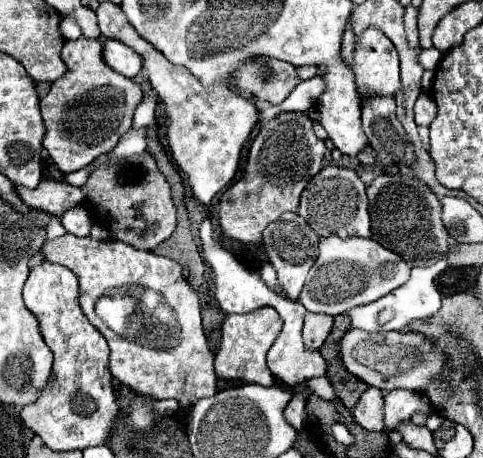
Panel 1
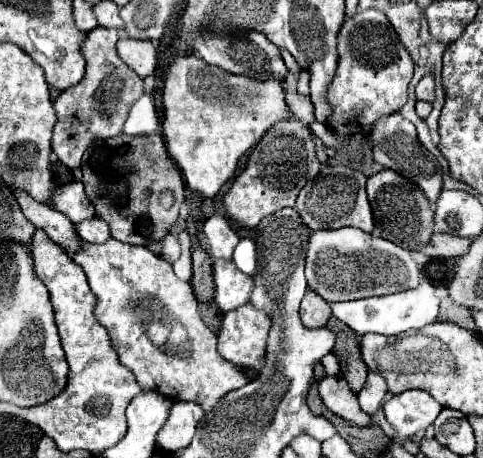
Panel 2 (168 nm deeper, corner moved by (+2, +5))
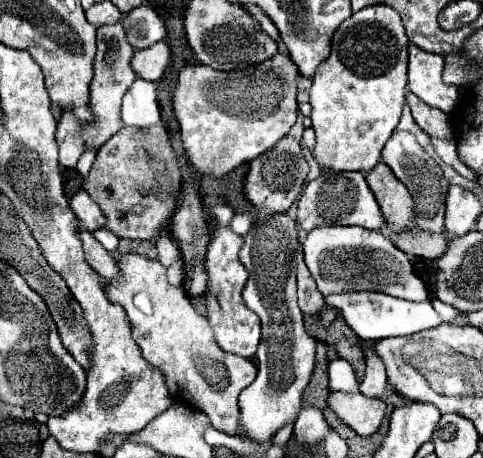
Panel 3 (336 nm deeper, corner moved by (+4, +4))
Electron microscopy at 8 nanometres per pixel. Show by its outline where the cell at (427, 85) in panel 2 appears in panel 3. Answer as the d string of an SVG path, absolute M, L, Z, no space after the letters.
M410 45L408 89L426 105L450 113L460 101L460 87L450 87L442 81L442 55L426 53Z

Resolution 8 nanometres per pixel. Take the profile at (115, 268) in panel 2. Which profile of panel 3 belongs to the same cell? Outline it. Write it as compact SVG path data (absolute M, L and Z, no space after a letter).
M138 253L118 255L116 263L118 263L120 273L116 279L104 281L104 293L110 303L118 303L126 311L126 317L132 325L132 337L134 337L136 345L142 349L142 357L152 367L162 371L166 387L168 387L174 403L182 403L192 409L204 411L210 417L214 429L224 431L228 435L236 435L238 433L236 423L238 423L238 413L240 413L238 411L238 395L256 377L256 367L252 365L252 361L248 361L240 355L234 355L234 353L226 353L218 347L208 319L202 315L196 315L184 287L174 287L168 283L164 265L160 265L158 261L146 259Z

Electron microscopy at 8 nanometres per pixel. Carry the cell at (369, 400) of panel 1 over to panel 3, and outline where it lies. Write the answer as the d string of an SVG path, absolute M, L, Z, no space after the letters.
M366 349L366 375L360 383L360 393L366 397L382 397L386 393L384 363L374 355L372 349Z

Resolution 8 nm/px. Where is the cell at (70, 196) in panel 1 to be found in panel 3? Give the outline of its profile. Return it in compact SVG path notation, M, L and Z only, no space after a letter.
M80 189L70 197L70 209L74 211L76 219L88 229L88 231L96 231L100 227L104 227L106 217L102 215L100 207L90 199L90 195Z

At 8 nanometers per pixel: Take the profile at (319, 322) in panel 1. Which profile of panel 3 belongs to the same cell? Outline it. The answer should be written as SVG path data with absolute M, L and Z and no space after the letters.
M300 245L296 249L296 261L298 261L298 305L304 313L318 315L326 307L326 303L324 303L324 297L318 291L306 263L302 261L302 247Z

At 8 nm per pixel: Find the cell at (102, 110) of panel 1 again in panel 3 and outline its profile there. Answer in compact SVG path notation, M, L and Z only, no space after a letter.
M120 23L98 27L96 45L98 45L98 51L94 57L94 77L90 81L90 95L88 95L88 105L94 111L94 119L88 123L82 123L70 109L64 109L56 129L56 143L60 147L60 165L68 169L76 167L84 151L98 149L102 143L106 143L106 139L110 139L110 135L122 129L122 119L120 119L122 97L126 95L126 91L132 87L136 79L136 73L130 67L134 47L126 41L126 35Z

